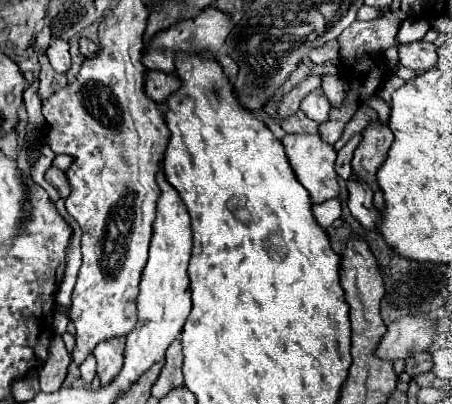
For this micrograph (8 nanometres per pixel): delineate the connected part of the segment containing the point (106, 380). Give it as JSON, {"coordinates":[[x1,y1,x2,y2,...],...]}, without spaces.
{"coordinates":[[105,340,95,348,97,358,97,376,101,386,109,386,123,368,125,362,125,340]]}

